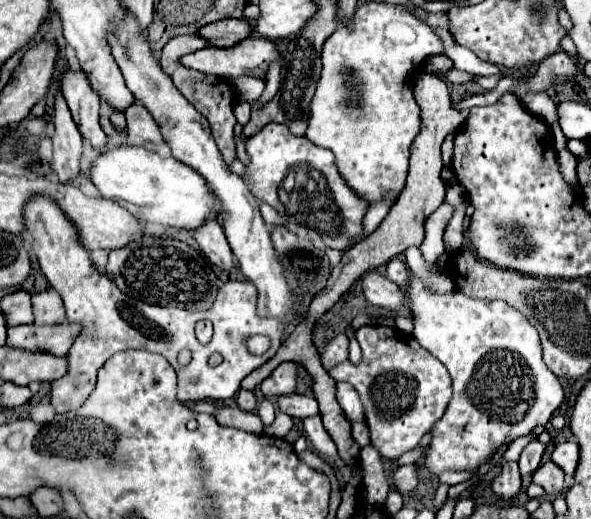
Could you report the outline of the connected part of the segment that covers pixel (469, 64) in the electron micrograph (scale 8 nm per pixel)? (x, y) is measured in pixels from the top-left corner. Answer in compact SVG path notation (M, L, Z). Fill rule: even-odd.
M432 28L432 30L442 40L444 54L454 62L454 66L458 70L466 70L466 72L472 72L472 74L478 74L478 76L490 76L490 74L498 74L500 72L498 66L488 64L488 62L482 62L468 48L462 48L458 44L454 44L454 40L450 38L450 34L448 34L446 28Z

